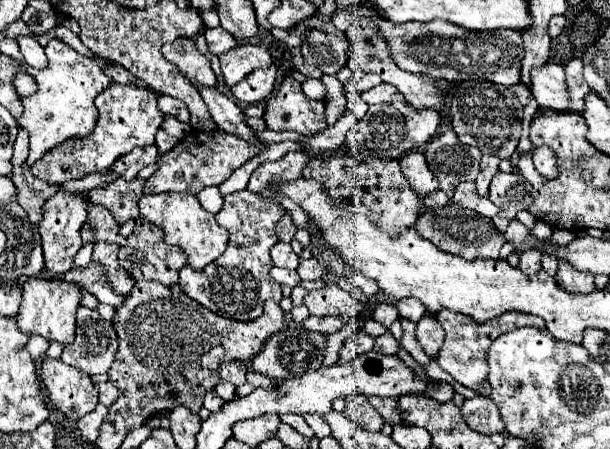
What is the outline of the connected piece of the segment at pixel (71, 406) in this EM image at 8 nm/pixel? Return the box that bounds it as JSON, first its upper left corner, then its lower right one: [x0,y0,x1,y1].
[38,357,98,421]

